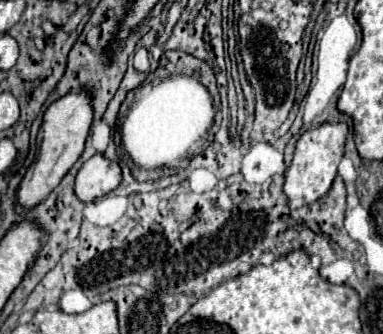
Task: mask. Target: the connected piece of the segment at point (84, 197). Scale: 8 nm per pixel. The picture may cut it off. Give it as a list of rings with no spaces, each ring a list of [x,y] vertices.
[[[94,154],[76,174],[76,196],[82,202],[94,202],[112,192],[120,180],[122,170],[118,162],[108,160],[104,154]]]

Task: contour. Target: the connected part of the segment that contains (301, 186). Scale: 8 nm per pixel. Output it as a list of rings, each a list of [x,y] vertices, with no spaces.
[[[340,122],[340,124],[320,124],[318,128],[312,128],[300,136],[292,164],[286,170],[286,182],[284,182],[284,194],[288,196],[290,208],[302,208],[306,204],[312,204],[330,190],[336,178],[336,168],[344,156],[346,134],[348,126]]]

